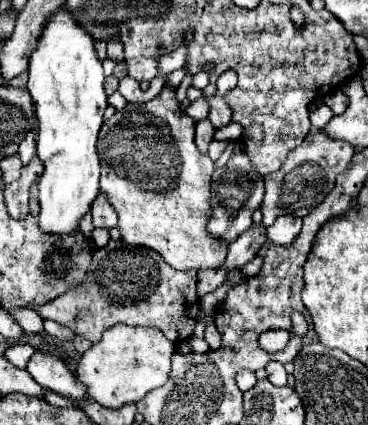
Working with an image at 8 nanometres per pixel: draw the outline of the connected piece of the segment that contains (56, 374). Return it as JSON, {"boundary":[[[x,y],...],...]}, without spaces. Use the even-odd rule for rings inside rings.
{"boundary":[[[35,352],[27,364],[27,372],[31,374],[31,378],[37,384],[41,384],[43,388],[49,388],[65,398],[71,398],[75,402],[75,406],[79,406],[79,408],[83,408],[85,400],[89,398],[85,394],[85,388],[81,386],[81,382],[75,380],[75,374],[65,366],[65,362],[61,362],[53,354]]]}

